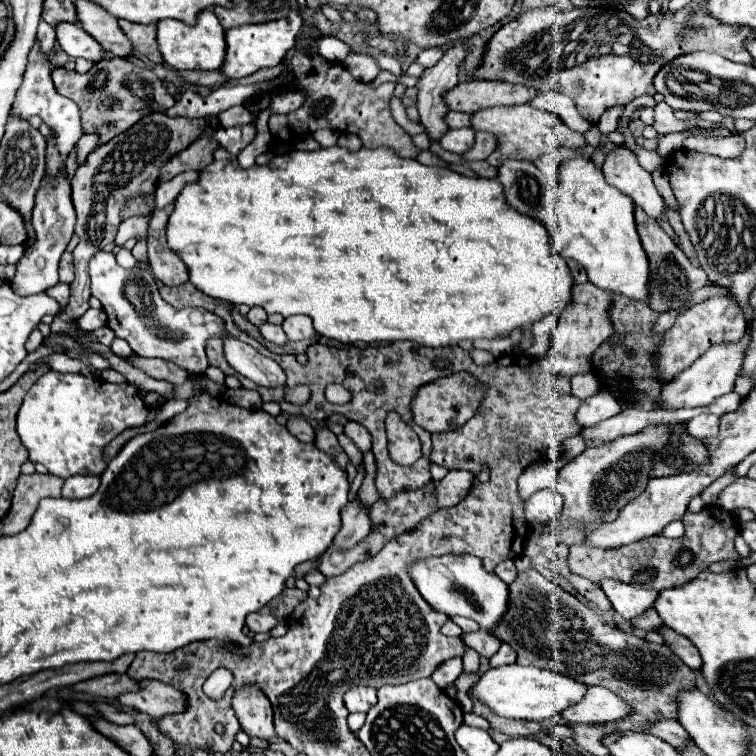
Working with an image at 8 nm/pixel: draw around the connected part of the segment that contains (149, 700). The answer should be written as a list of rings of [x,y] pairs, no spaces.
[[[143,680],[141,692],[127,692],[119,698],[119,702],[153,718],[163,718],[167,714],[185,712],[187,696],[169,684],[157,680]]]

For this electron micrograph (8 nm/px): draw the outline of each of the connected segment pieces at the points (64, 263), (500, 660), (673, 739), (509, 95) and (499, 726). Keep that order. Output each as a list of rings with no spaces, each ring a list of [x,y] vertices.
[[[69,252],[63,254],[61,264],[59,264],[59,282],[71,284],[73,282],[73,256]]]
[[[501,644],[499,652],[493,656],[493,660],[489,660],[489,666],[497,668],[497,666],[505,666],[505,664],[515,664],[515,660],[517,660],[517,654],[513,654],[513,650],[507,644]]]
[[[657,722],[657,724],[653,724],[653,728],[651,728],[651,734],[653,736],[657,736],[657,738],[661,738],[661,740],[665,740],[665,742],[669,742],[671,746],[687,746],[689,742],[691,742],[691,738],[689,738],[689,734],[687,734],[687,730],[679,724],[679,722]]]
[[[473,80],[459,84],[449,92],[445,100],[449,100],[449,108],[457,112],[475,114],[493,106],[515,106],[529,104],[539,92],[535,88],[523,84],[509,82],[491,82],[491,80]]]
[[[473,702],[473,712],[479,714],[479,716],[483,716],[483,718],[487,718],[493,730],[503,732],[503,734],[507,734],[511,738],[517,738],[517,736],[533,736],[533,734],[537,734],[541,730],[551,730],[551,728],[555,728],[559,724],[563,724],[563,726],[569,724],[569,722],[565,722],[559,716],[557,718],[551,718],[551,720],[545,720],[545,722],[529,722],[529,720],[509,720],[509,718],[501,718],[501,716],[497,716],[493,710],[489,710],[481,702]]]

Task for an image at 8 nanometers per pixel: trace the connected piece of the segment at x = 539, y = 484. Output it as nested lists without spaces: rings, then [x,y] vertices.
[[[557,458],[547,462],[531,464],[519,478],[519,494],[523,500],[527,500],[533,492],[543,488],[553,488],[561,468],[569,462],[569,458]]]

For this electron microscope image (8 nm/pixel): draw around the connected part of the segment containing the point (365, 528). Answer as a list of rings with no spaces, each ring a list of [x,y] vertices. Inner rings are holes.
[[[357,496],[355,500],[349,500],[343,508],[341,508],[341,530],[335,536],[333,544],[337,548],[351,548],[355,546],[359,540],[363,540],[369,530],[371,530],[371,520],[369,520],[369,512],[363,506],[361,498]]]

